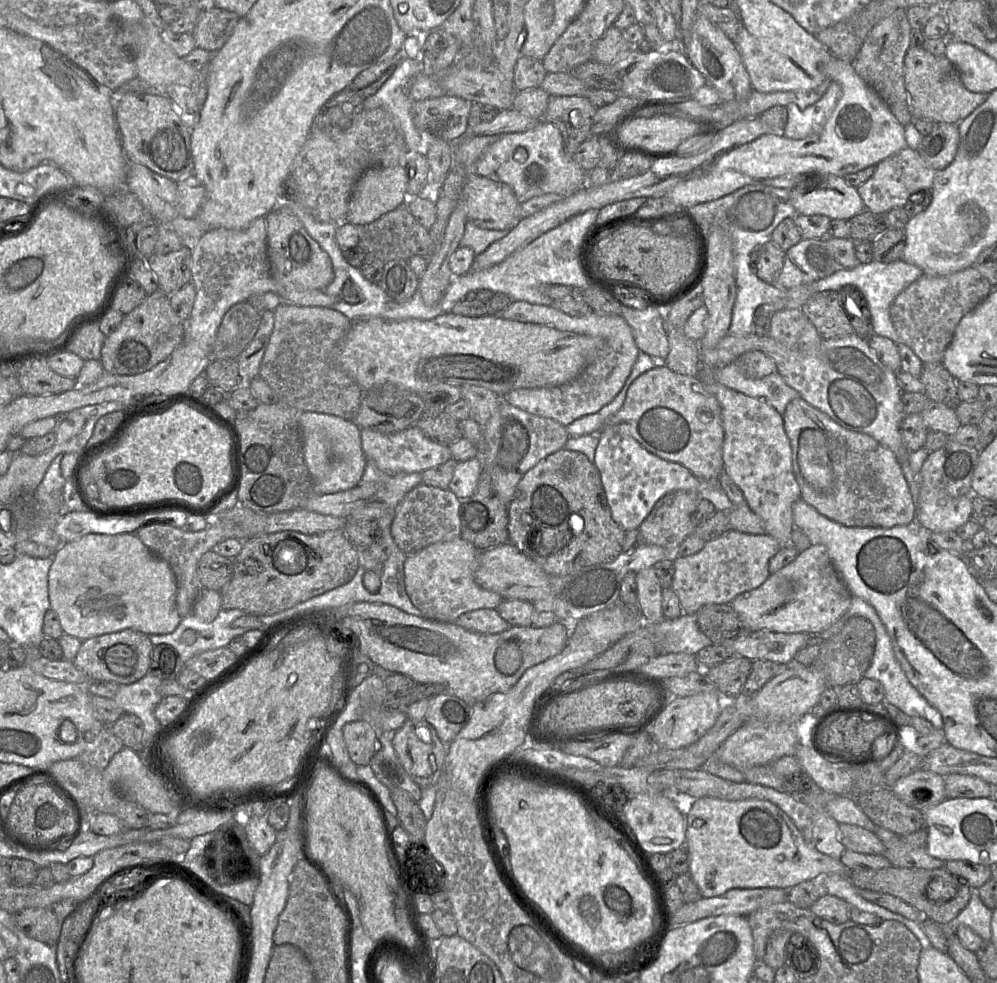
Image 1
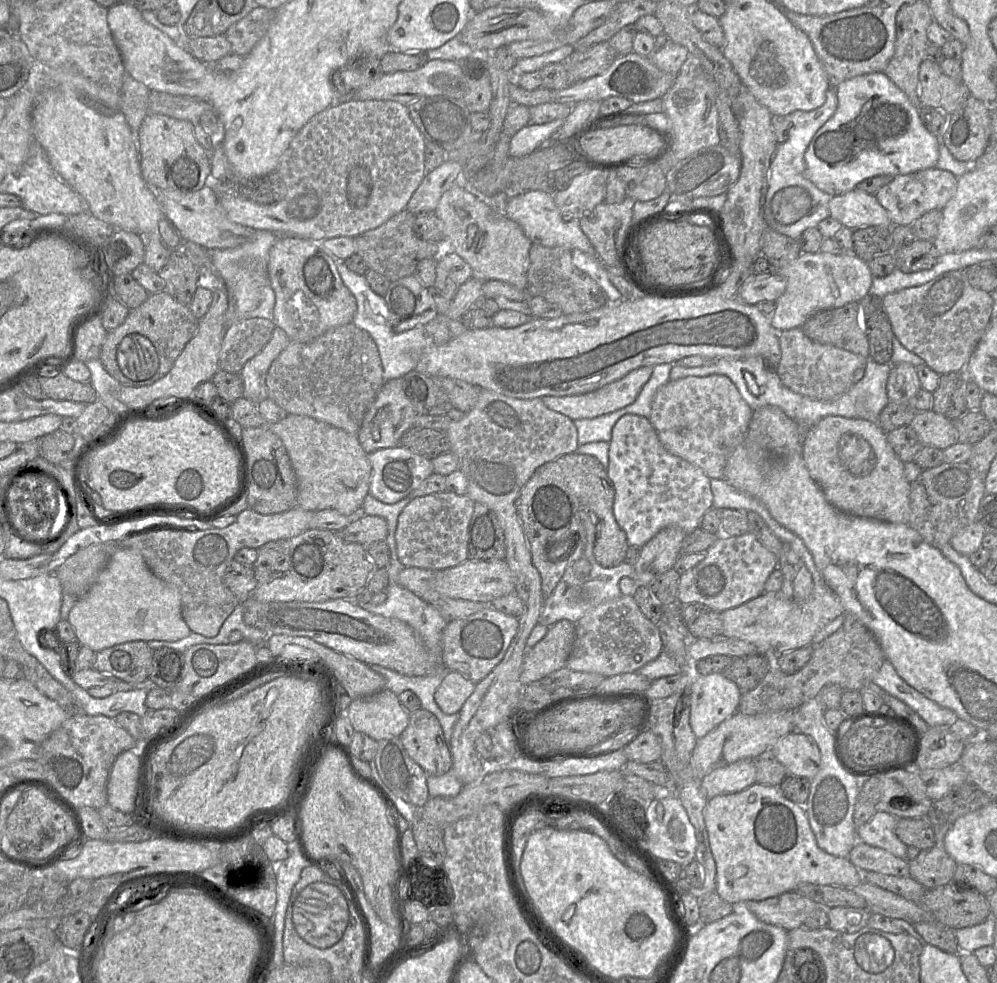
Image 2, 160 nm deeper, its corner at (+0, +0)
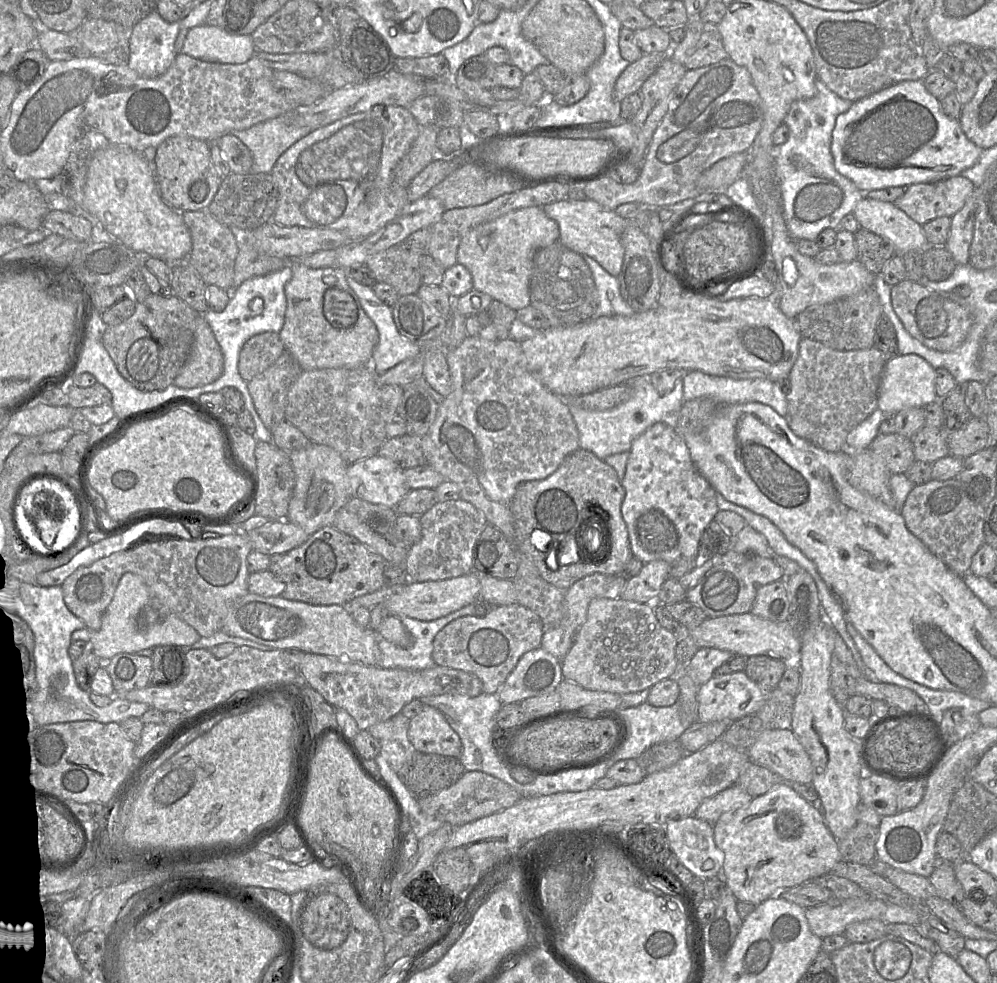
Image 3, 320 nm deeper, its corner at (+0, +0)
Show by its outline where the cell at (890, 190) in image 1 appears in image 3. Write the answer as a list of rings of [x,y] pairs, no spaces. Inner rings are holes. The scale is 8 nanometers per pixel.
[[[963,176],[933,183],[912,184],[894,205],[920,225],[958,212],[974,191],[974,184]]]

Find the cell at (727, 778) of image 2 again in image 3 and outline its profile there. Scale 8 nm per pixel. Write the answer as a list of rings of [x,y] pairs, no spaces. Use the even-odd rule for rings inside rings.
[[[735,784],[704,800],[697,808],[695,816],[714,825],[723,814],[746,806],[752,798]]]

